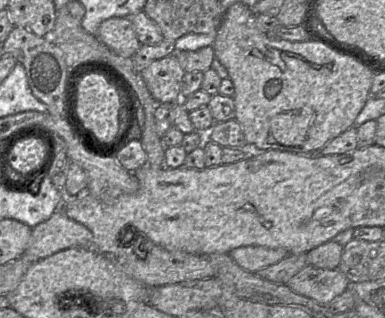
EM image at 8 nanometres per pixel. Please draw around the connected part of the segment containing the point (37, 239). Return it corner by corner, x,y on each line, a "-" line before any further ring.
64,207
32,228
25,252
29,259
43,259
71,247
91,247
92,233
83,224
69,218

